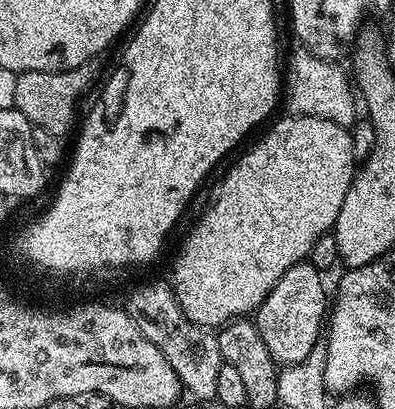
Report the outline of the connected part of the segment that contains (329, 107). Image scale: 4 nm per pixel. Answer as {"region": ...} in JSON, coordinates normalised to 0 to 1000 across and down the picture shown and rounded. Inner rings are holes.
{"region":[[[754,120],[754,127],[734,144],[734,156],[719,164],[719,262],[737,281],[777,281],[780,286],[810,286],[820,296],[841,296],[851,306],[878,315],[894,313],[901,298],[896,281],[896,242],[901,252],[901,222],[891,210],[891,193],[884,181],[863,174],[853,152],[800,139],[790,127],[772,120]]]}

